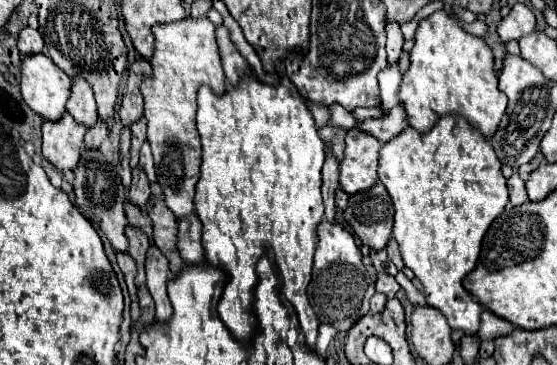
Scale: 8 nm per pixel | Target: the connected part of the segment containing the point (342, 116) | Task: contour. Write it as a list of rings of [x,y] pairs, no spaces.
[[[331,105],[329,107],[329,121],[327,121],[327,125],[331,125],[331,127],[343,127],[343,129],[351,129],[351,127],[355,127],[355,119],[353,119],[353,115],[347,111],[347,109],[343,109],[341,105]]]

